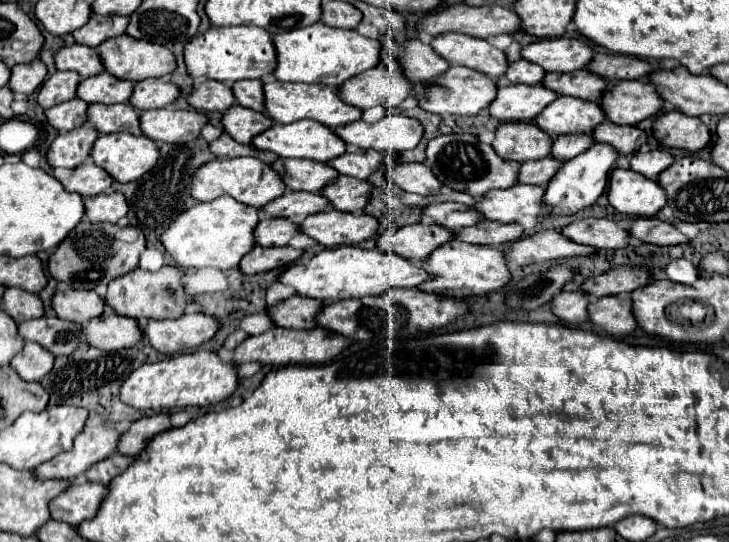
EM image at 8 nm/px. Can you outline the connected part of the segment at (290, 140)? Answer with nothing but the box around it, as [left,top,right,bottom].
[252,120,346,162]

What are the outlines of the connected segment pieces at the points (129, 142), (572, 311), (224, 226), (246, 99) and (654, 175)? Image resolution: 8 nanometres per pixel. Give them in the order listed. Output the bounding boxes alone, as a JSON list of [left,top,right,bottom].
[[92,134,160,182],[552,290,590,326],[162,196,260,270],[232,80,266,112],[630,150,674,180]]

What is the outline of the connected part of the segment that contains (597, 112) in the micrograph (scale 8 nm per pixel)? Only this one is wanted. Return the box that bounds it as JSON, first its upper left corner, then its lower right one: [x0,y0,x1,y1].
[536,96,606,138]

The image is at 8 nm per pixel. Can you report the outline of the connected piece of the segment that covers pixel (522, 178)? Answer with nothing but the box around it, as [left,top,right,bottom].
[518,156,562,186]

